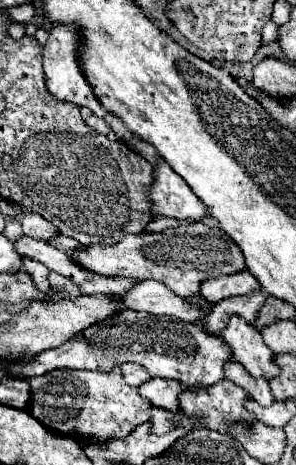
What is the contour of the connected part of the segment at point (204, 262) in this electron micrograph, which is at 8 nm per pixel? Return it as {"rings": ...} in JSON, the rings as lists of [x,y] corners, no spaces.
{"rings":[[[214,219],[200,223],[182,221],[176,229],[166,229],[162,233],[126,235],[116,245],[90,245],[84,251],[76,251],[74,259],[84,269],[106,277],[160,281],[184,299],[190,299],[190,295],[198,295],[200,283],[208,279],[232,275],[246,269],[240,247],[216,225]]]}

